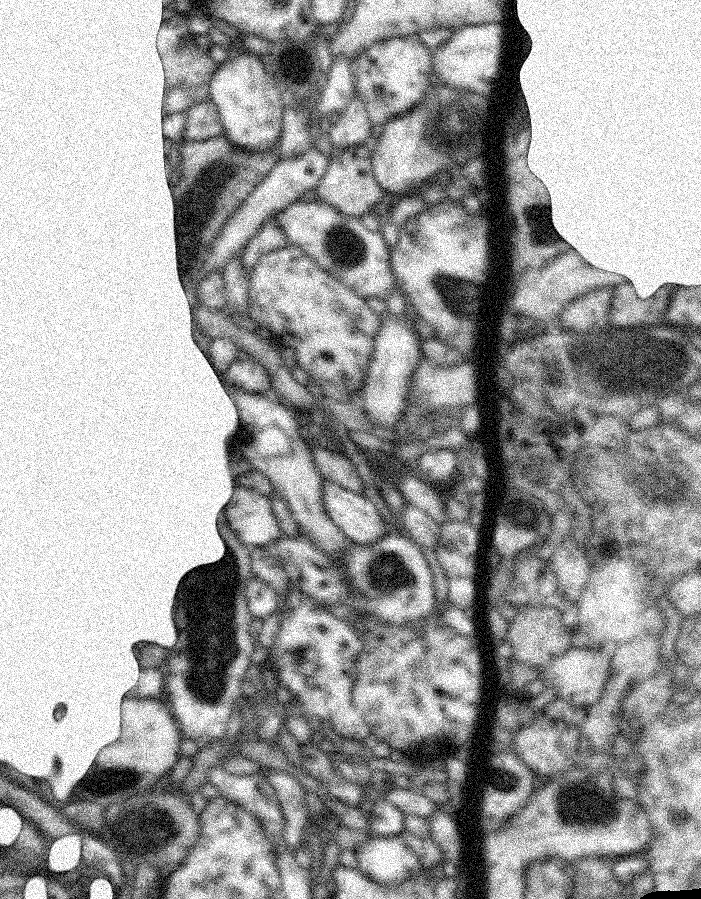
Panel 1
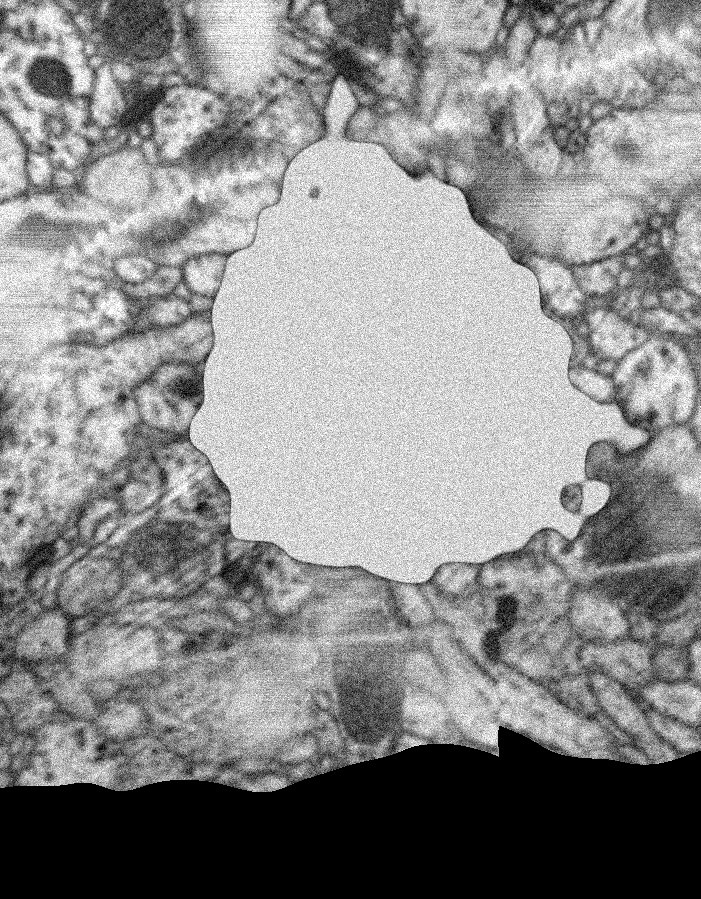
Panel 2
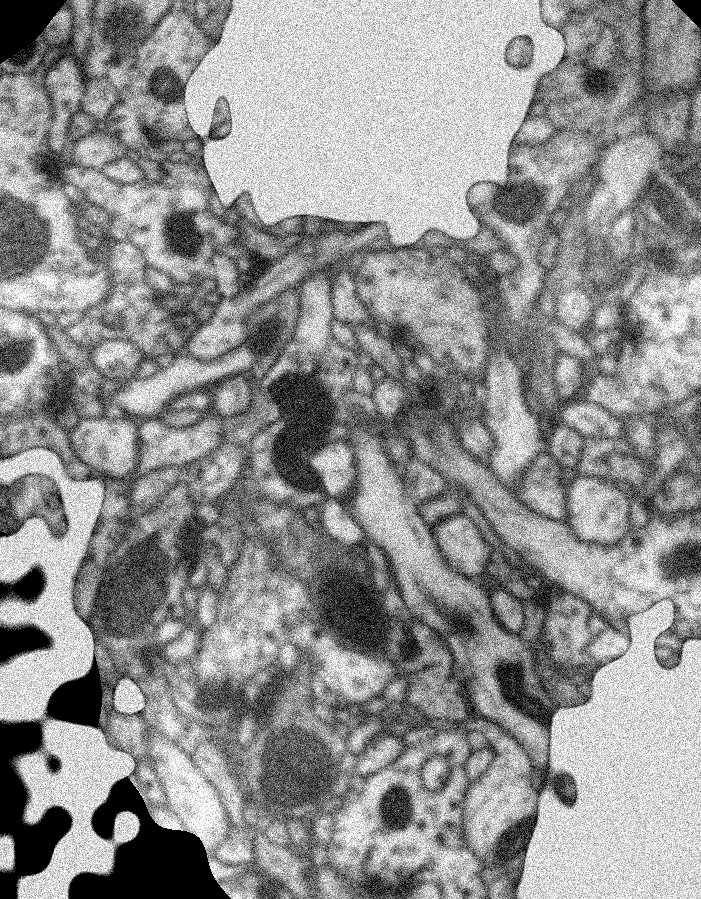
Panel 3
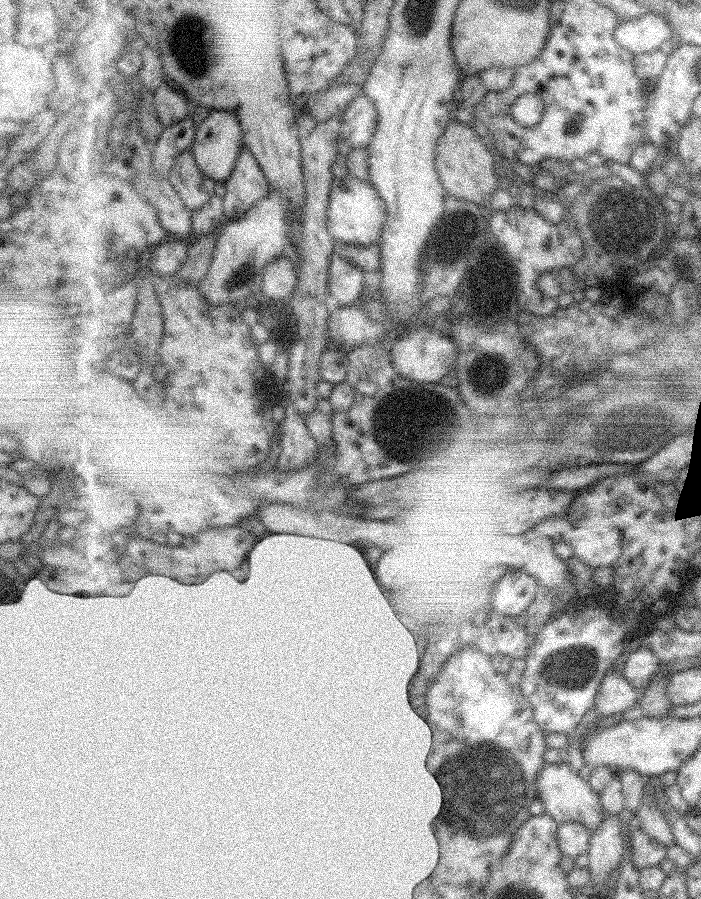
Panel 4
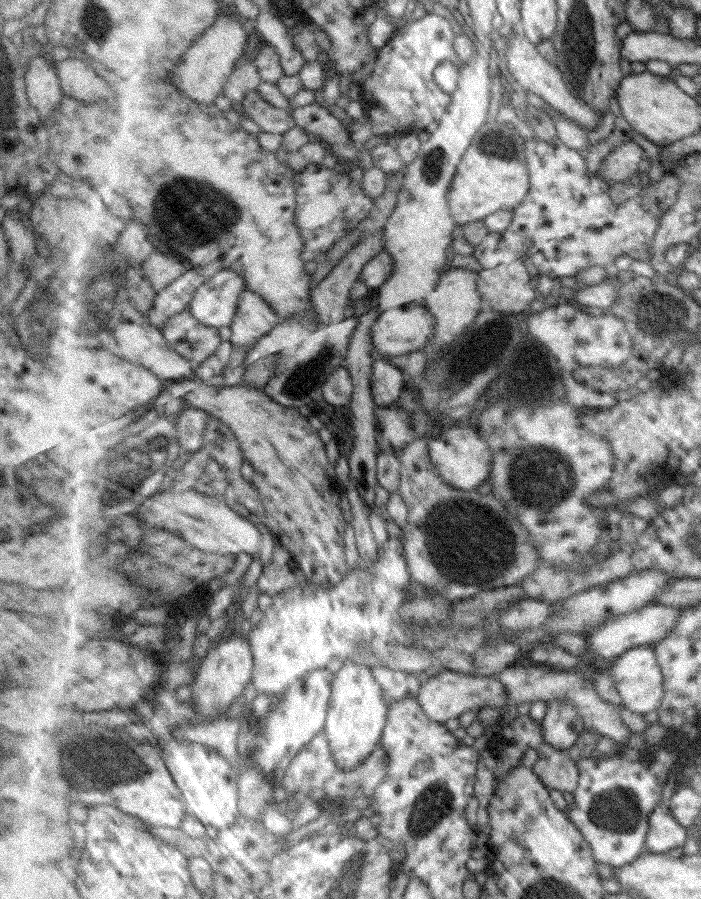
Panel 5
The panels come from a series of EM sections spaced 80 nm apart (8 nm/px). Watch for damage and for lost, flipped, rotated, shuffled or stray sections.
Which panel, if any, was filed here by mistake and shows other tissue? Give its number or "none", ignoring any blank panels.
none

